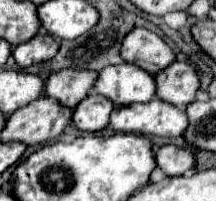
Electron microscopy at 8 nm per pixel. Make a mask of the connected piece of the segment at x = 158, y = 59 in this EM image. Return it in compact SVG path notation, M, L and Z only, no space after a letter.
M134 28L124 38L120 54L126 62L132 62L154 74L168 68L176 60L172 48L156 32L150 32L146 28Z

